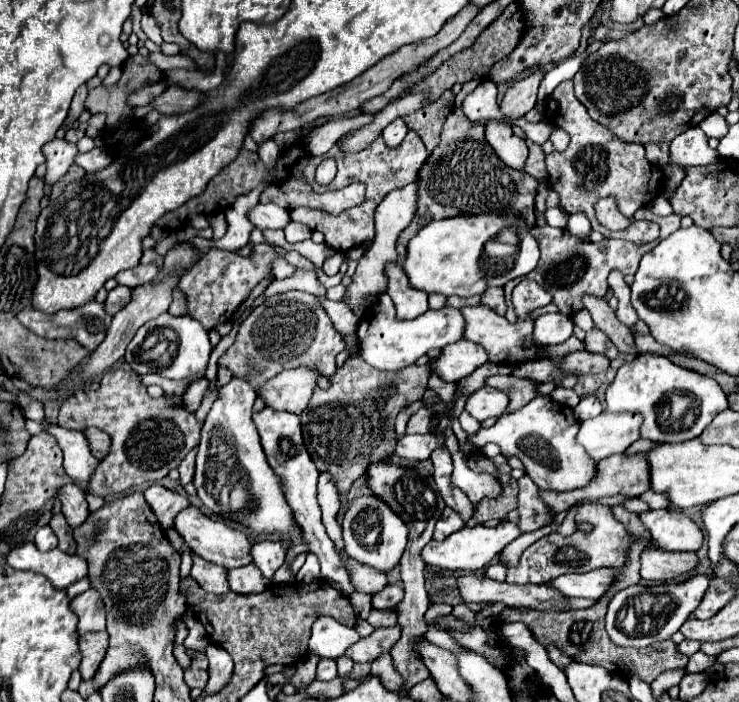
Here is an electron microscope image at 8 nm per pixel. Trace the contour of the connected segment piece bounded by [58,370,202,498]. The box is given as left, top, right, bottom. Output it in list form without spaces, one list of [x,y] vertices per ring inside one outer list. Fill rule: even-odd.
[[[108,370],[98,390],[78,390],[58,414],[58,426],[68,430],[84,430],[96,426],[110,434],[112,448],[102,464],[90,476],[86,490],[94,496],[110,496],[138,486],[142,482],[162,480],[170,470],[178,468],[182,458],[200,442],[202,422],[184,406],[166,402],[164,396],[150,398],[146,386],[134,370]]]

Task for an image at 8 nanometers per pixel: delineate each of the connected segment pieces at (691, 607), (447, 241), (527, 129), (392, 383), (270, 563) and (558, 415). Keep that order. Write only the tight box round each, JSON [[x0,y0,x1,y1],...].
[[606,574,710,648],[402,214,540,298],[507,118,552,144],[302,354,430,494],[252,540,286,580],[468,396,596,492]]

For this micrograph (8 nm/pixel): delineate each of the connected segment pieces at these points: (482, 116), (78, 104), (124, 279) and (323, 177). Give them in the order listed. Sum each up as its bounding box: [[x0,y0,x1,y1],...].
[[464,80,504,120],[64,84,88,128],[116,264,158,288],[316,160,336,186]]

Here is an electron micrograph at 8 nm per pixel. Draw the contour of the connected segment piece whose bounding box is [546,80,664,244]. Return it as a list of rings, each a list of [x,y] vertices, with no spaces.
[[[572,80],[562,82],[548,96],[546,116],[550,118],[550,122],[554,126],[558,126],[570,134],[570,144],[562,154],[552,152],[550,156],[546,156],[550,184],[560,194],[560,208],[566,210],[568,214],[584,212],[590,218],[592,228],[598,230],[600,234],[604,234],[606,238],[624,238],[624,240],[632,240],[636,244],[648,244],[659,238],[660,228],[656,222],[647,220],[632,222],[630,228],[626,228],[622,232],[612,232],[612,230],[604,228],[594,216],[594,204],[604,196],[614,196],[618,200],[618,210],[626,218],[632,218],[640,206],[644,206],[646,202],[650,204],[656,198],[654,194],[658,194],[660,186],[664,184],[664,174],[646,160],[644,146],[622,142],[606,126],[594,122],[588,116],[586,108],[574,96]]]

